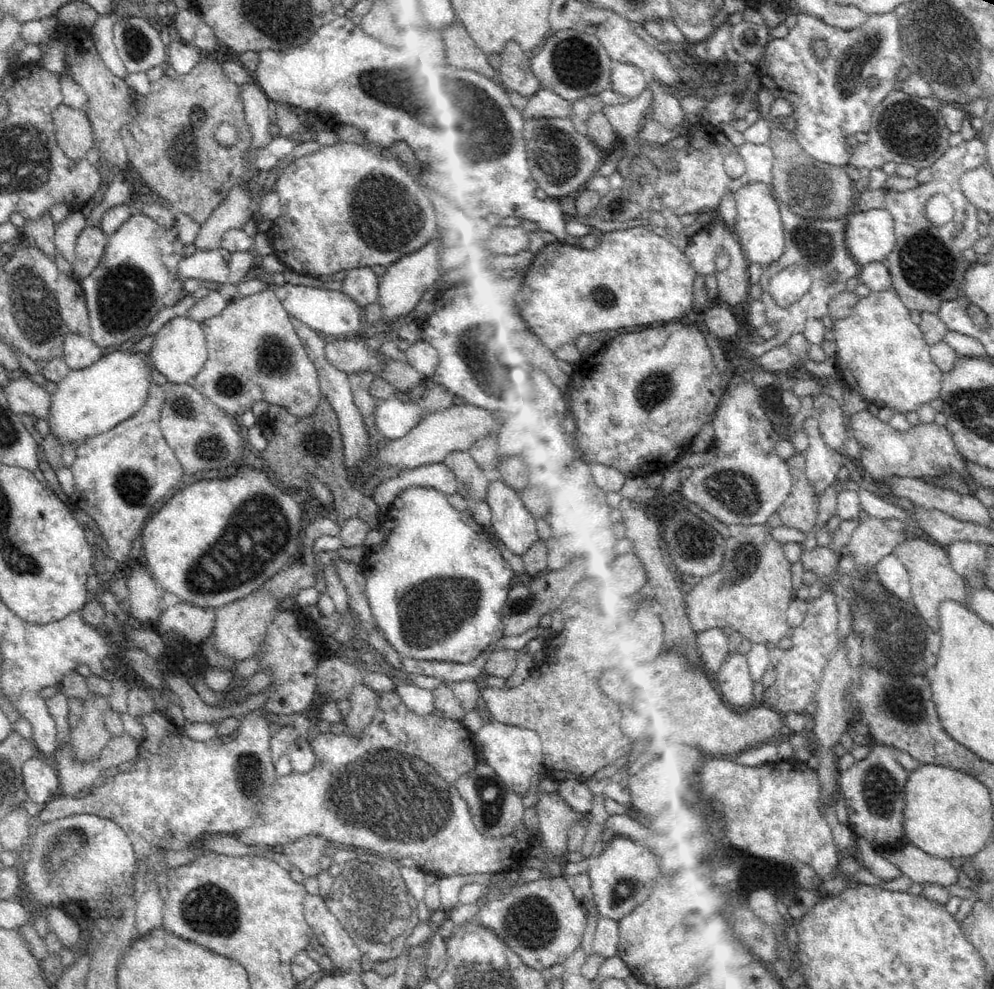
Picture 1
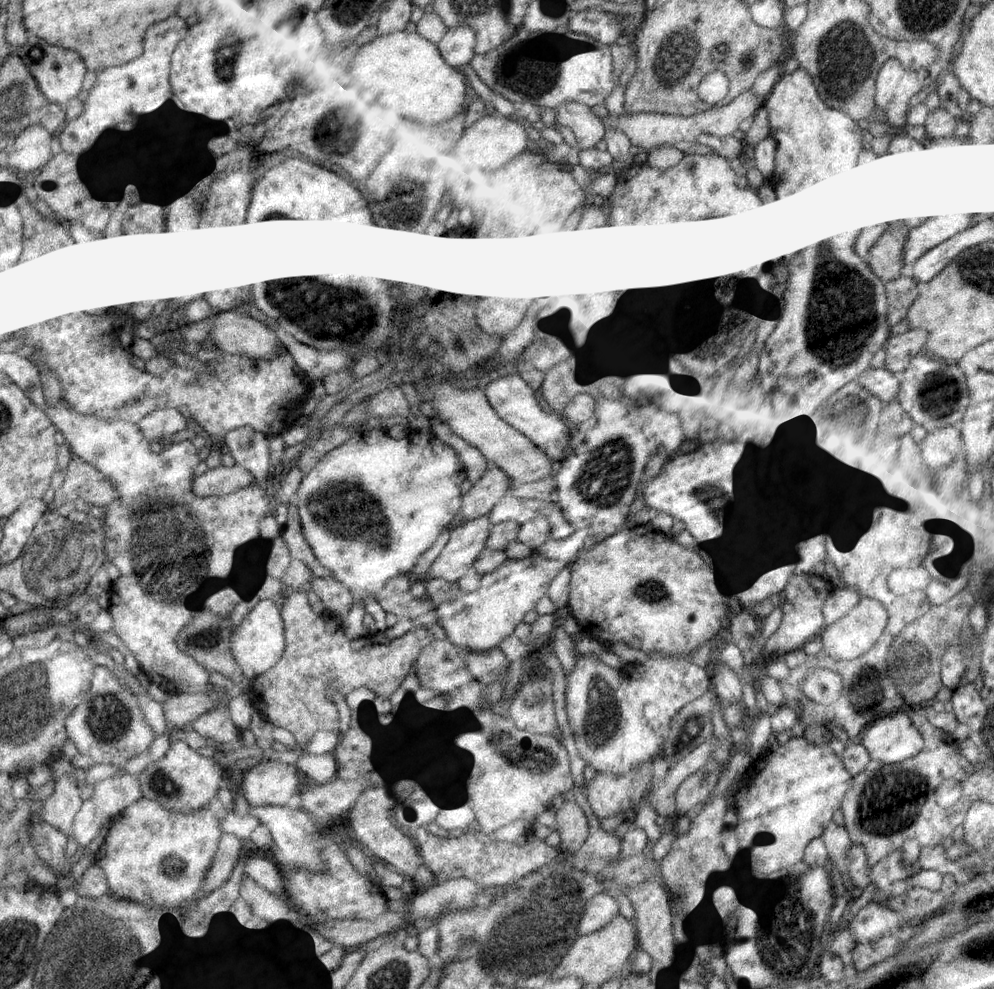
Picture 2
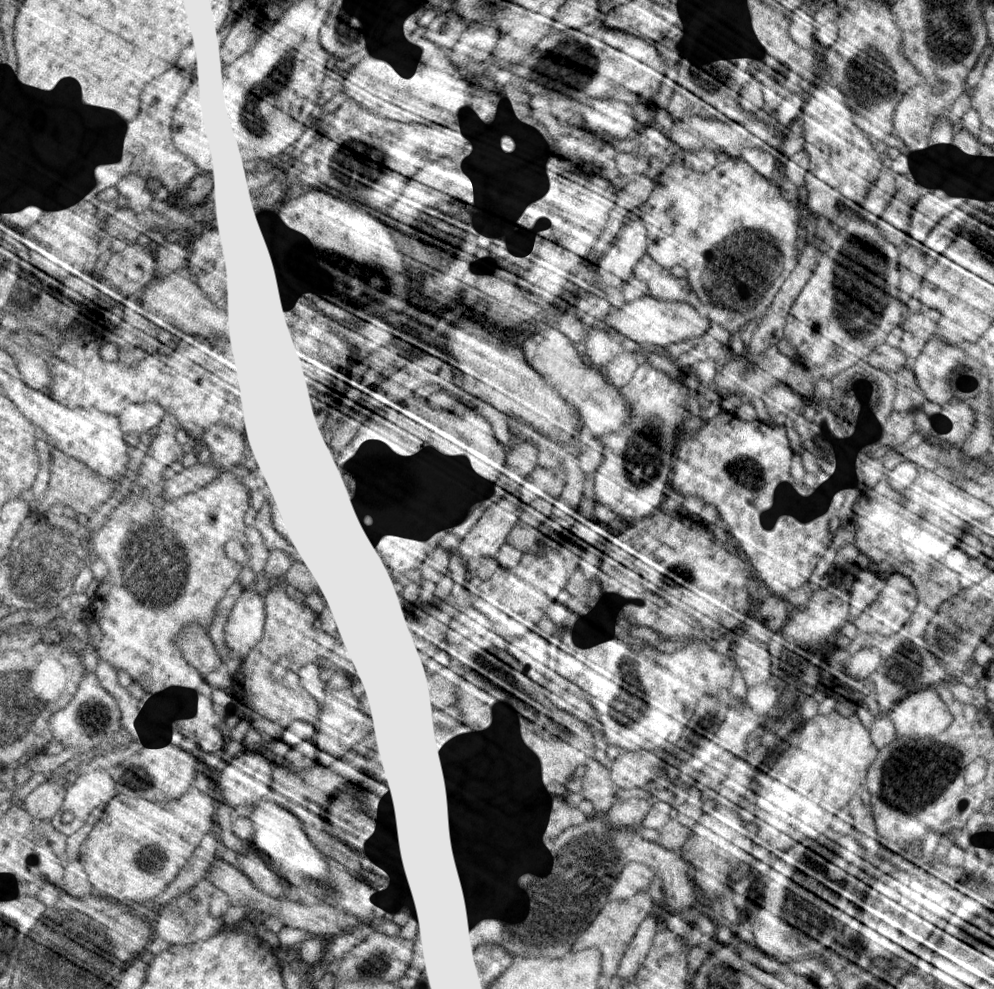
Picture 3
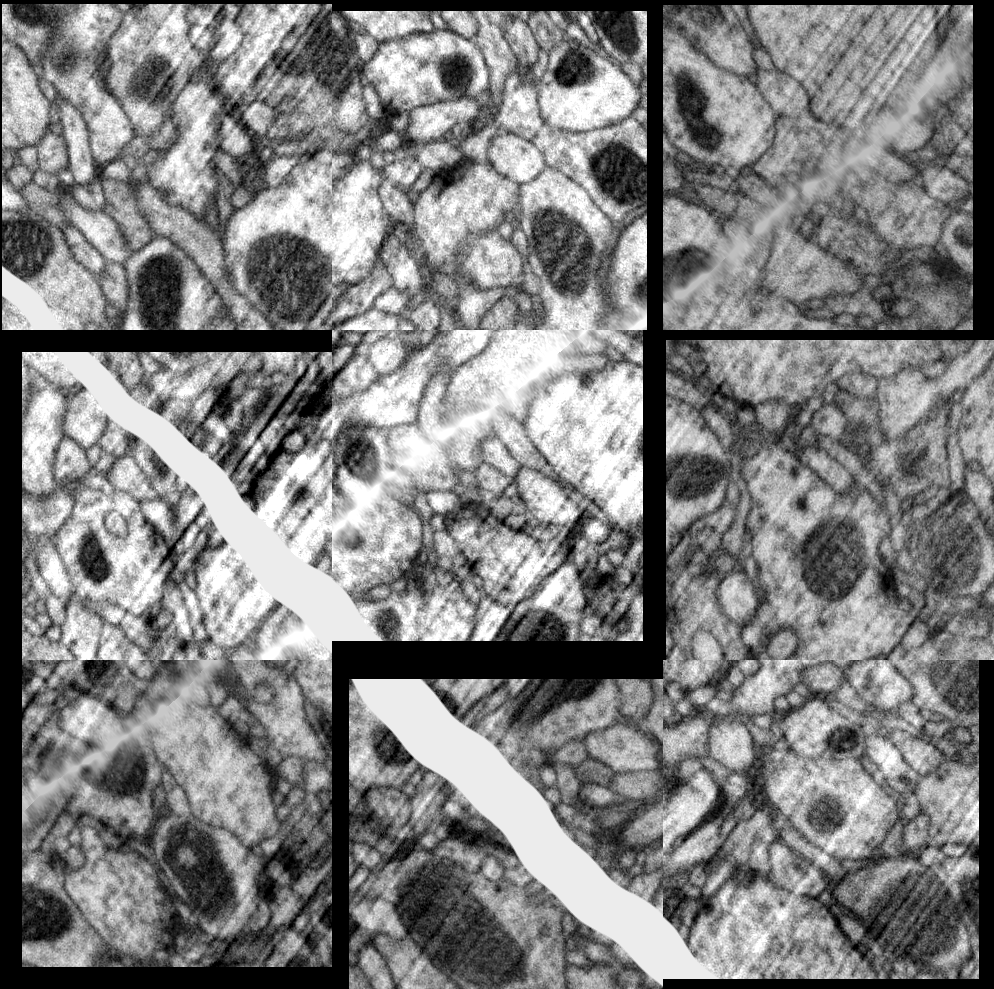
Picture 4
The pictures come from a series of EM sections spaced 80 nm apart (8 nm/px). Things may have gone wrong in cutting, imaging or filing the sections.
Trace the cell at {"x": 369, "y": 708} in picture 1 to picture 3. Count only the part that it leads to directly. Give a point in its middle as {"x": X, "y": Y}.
{"x": 188, "y": 480}

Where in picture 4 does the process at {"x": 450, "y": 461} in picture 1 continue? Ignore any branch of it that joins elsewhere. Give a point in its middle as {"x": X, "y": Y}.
{"x": 507, "y": 430}

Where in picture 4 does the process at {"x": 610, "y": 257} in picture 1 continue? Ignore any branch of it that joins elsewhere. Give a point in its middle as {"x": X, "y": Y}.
{"x": 300, "y": 499}

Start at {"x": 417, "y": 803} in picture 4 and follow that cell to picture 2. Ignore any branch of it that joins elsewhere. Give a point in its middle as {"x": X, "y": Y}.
{"x": 571, "y": 824}

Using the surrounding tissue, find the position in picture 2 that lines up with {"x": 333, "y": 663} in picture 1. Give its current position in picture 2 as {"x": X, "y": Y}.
{"x": 262, "y": 437}

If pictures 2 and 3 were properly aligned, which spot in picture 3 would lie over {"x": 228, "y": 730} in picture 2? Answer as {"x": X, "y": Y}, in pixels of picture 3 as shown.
{"x": 208, "y": 724}

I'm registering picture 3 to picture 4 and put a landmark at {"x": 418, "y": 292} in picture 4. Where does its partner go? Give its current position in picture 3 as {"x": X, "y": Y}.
{"x": 604, "y": 278}

